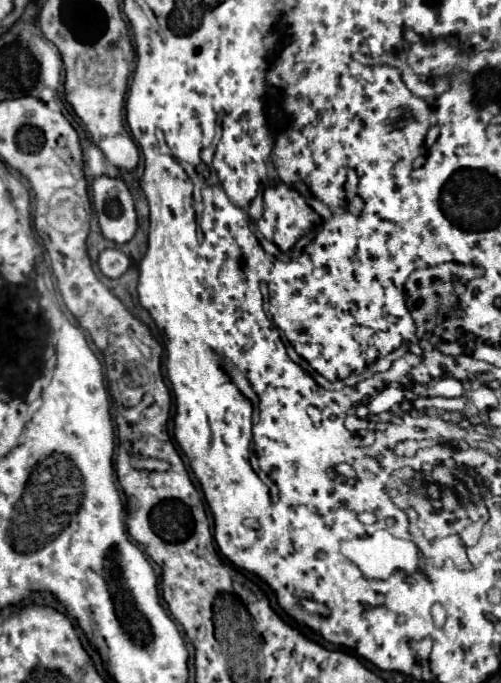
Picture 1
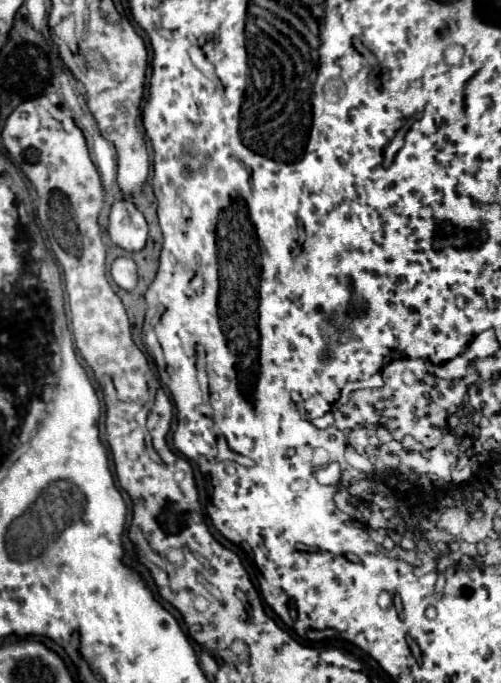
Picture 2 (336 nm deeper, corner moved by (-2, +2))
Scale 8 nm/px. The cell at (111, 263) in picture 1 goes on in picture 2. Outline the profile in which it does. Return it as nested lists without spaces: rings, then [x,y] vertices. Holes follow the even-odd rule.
[[[117,257],[111,265],[111,277],[121,287],[131,291],[137,285],[137,265],[129,257]]]

